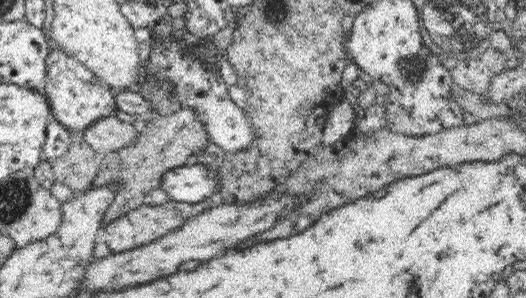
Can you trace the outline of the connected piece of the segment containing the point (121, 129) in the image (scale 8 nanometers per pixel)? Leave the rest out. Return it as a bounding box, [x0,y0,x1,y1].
[78,116,140,155]

